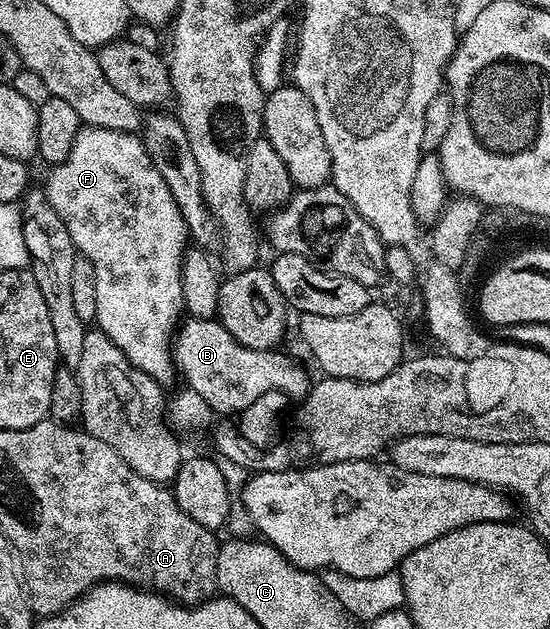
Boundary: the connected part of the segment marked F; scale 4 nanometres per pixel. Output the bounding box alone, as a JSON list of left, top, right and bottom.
[45,124,189,388]

